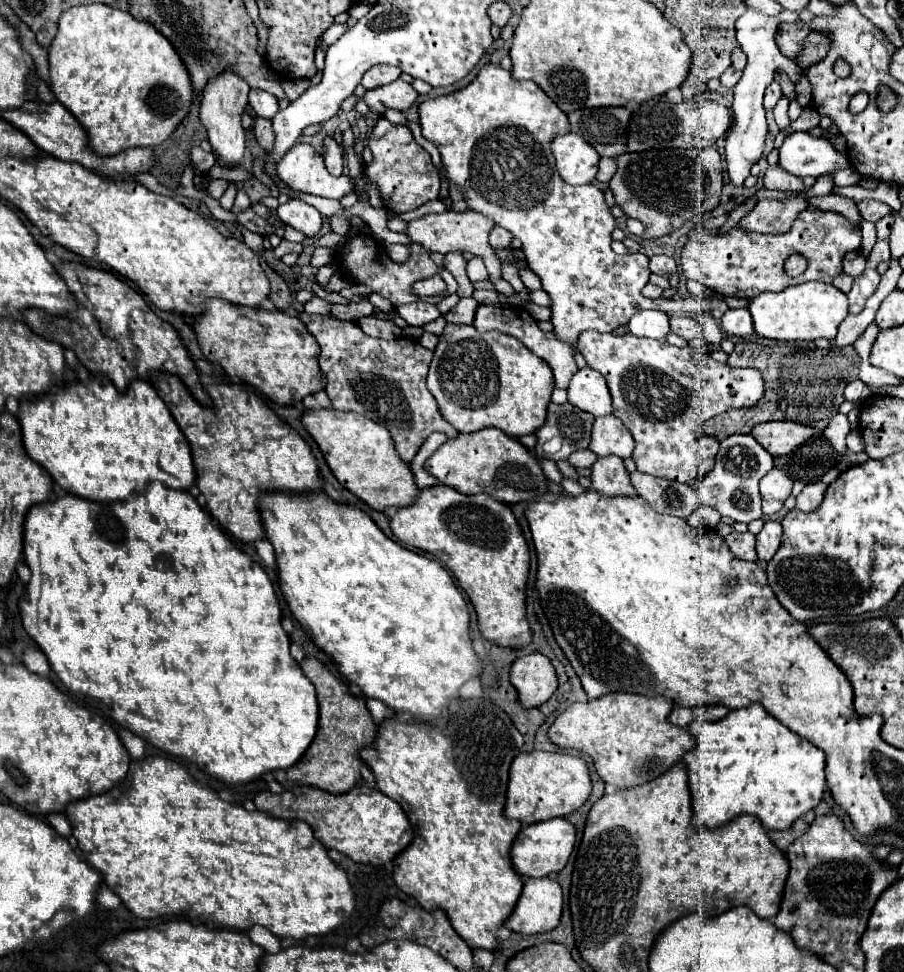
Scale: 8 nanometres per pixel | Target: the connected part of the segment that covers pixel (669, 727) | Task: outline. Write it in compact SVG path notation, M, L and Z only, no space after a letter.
M607 693L599 699L585 701L585 703L571 703L549 727L549 739L559 747L575 747L593 757L595 769L599 777L613 785L613 787L631 787L635 783L647 783L649 779L655 779L657 775L665 773L671 763L677 763L683 759L683 755L695 745L695 739L689 731L673 725L667 721L669 713L673 709L671 699L657 697L645 697L637 693Z

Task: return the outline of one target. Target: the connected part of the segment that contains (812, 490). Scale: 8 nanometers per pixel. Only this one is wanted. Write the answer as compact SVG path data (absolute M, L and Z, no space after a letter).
M821 481L805 485L805 489L797 497L797 509L799 511L815 511L823 501L825 489L827 489L827 485L821 483Z

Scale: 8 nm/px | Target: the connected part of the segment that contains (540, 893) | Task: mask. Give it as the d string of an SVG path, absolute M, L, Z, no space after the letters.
M551 877L527 879L513 915L505 927L517 933L545 933L559 925L563 911L563 889Z

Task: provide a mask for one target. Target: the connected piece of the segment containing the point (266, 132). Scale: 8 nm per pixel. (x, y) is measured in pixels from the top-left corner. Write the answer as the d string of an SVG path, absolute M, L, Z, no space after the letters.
M255 117L253 119L253 135L257 139L257 143L269 151L273 147L273 127L271 127L271 121L265 121L261 117Z

